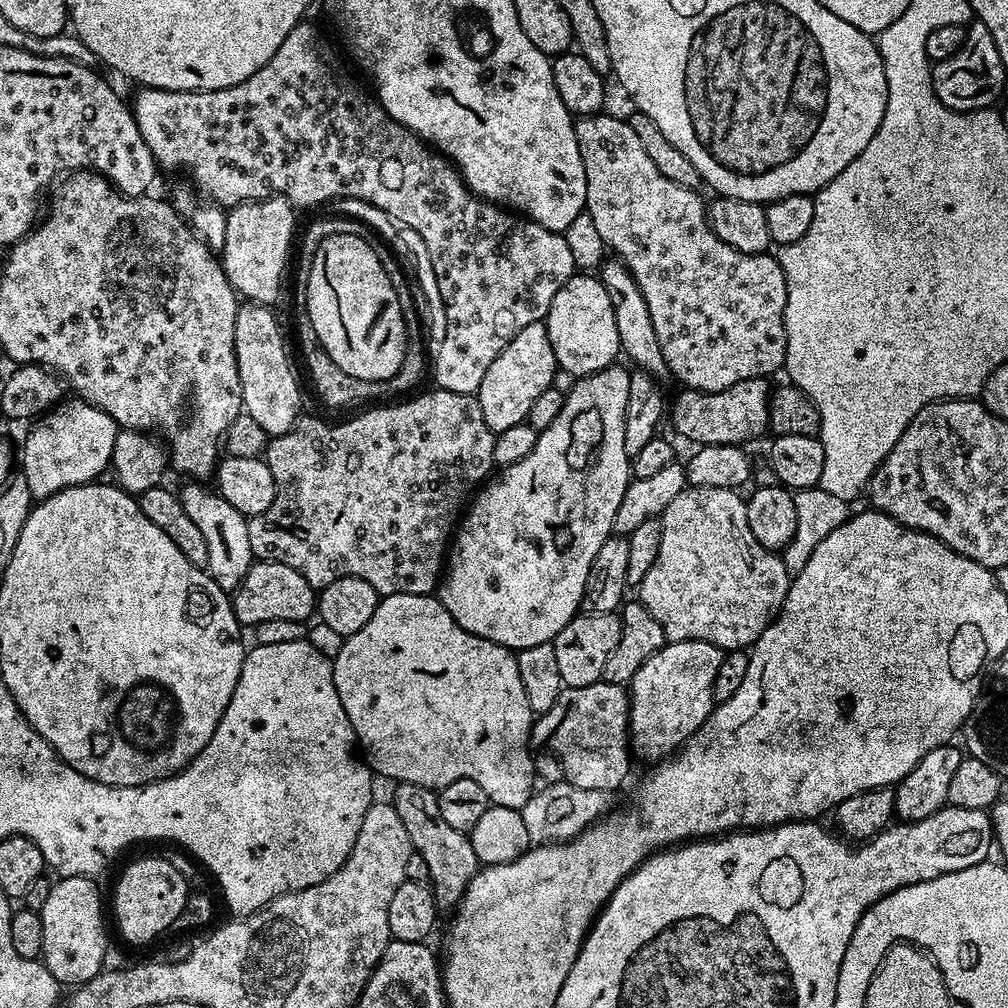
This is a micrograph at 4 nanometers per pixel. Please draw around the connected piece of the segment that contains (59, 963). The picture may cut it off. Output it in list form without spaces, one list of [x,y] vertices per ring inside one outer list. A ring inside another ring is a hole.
[[[65,876],[57,879],[50,890],[50,898],[46,898],[46,906],[42,906],[42,946],[44,954],[42,963],[52,975],[52,979],[61,986],[79,986],[87,984],[105,967],[104,951],[108,948],[108,940],[104,937],[104,912],[100,909],[100,892],[96,889],[97,881],[86,876]]]

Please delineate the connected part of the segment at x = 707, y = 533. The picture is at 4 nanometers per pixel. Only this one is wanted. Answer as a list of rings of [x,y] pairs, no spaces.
[[[685,486],[666,506],[662,522],[662,546],[658,558],[638,586],[640,603],[658,618],[665,641],[704,640],[721,650],[748,650],[770,626],[786,602],[790,577],[783,555],[763,548],[750,534],[746,522],[746,500],[739,491],[731,488],[694,488]]]

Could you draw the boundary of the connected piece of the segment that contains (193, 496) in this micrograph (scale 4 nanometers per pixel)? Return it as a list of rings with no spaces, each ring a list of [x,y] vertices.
[[[184,482],[184,485],[178,488],[178,495],[182,502],[182,510],[186,510],[186,514],[190,514],[194,526],[198,526],[202,538],[206,538],[210,557],[206,569],[208,575],[223,592],[231,594],[242,582],[242,578],[246,578],[246,574],[254,562],[250,550],[249,517],[234,510],[234,506],[230,506],[230,502],[226,502],[226,498],[222,498],[219,492],[211,487],[208,487],[209,489],[204,487],[208,486],[200,482]]]

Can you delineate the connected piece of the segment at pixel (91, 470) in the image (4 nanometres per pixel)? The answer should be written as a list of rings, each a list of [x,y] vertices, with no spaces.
[[[79,398],[65,399],[55,408],[44,413],[31,425],[32,433],[24,440],[24,449],[18,452],[18,466],[26,482],[33,501],[39,502],[58,494],[67,488],[93,483],[105,471],[109,471],[112,462],[112,451],[118,426],[110,414],[98,410],[98,406],[86,403]]]

